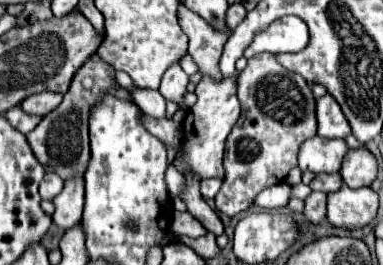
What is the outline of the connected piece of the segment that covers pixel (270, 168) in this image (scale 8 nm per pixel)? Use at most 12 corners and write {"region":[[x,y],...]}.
{"region":[[255,55],[237,77],[217,211],[233,217],[317,135],[309,83]]}

